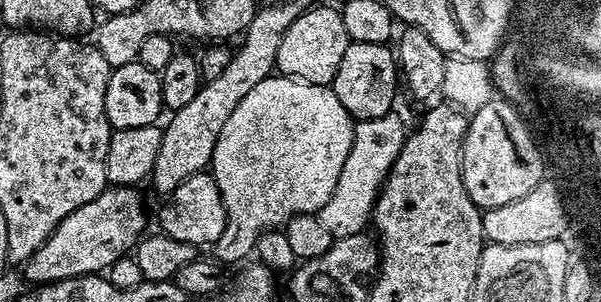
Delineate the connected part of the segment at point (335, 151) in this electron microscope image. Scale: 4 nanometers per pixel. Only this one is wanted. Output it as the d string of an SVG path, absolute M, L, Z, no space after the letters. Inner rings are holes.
M283 75L262 79L262 83L258 83L258 87L254 87L254 91L250 91L250 95L246 95L238 107L234 107L214 147L212 159L216 163L264 161L264 181L240 181L232 197L230 193L226 231L222 231L215 243L215 256L224 263L240 261L255 250L256 241L265 229L283 227L292 217L301 217L303 213L319 214L338 183L338 175L342 175L342 163L346 163L346 155L350 155L353 128L353 117L346 107L342 107L342 103L338 103L338 95L334 95L329 86L311 85Z

